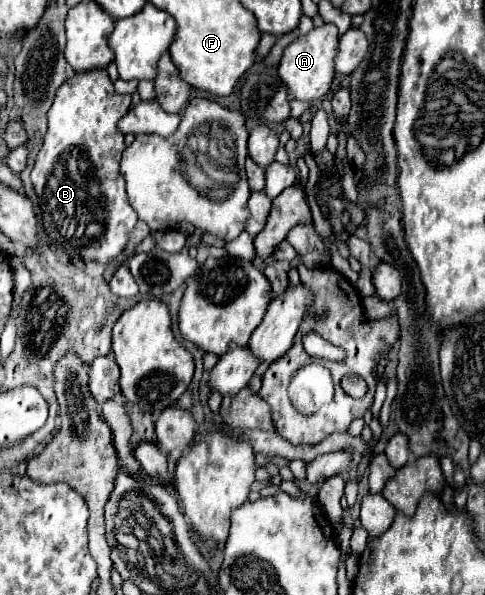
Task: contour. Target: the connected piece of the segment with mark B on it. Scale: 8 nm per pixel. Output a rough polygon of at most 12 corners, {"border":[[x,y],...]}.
{"border":[[78,72],[32,184],[62,258],[108,264],[138,222],[118,120],[132,96]]}

